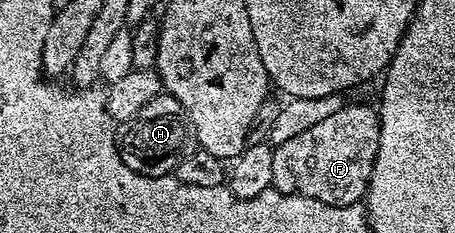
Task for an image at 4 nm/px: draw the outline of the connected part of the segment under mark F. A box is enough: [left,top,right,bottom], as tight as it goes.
[271,102,379,206]

